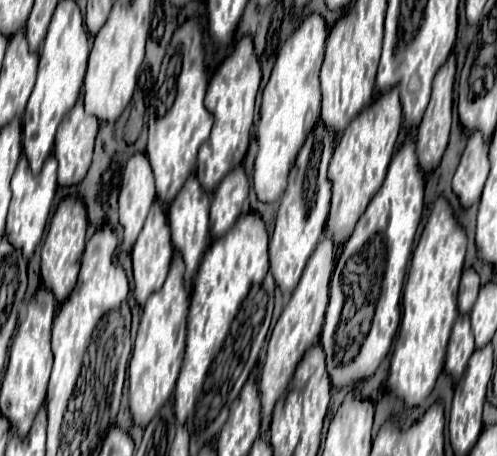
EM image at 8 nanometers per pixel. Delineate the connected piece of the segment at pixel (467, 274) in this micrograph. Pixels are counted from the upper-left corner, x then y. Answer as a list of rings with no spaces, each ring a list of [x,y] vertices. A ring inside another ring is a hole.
[[[473,268],[465,270],[463,278],[461,278],[461,286],[459,286],[459,312],[463,316],[469,314],[469,310],[473,308],[477,294],[479,294],[479,276]]]

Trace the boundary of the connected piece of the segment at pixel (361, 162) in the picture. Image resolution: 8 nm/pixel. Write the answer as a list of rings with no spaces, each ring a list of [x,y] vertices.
[[[393,88],[381,94],[375,104],[365,108],[347,126],[341,140],[337,142],[329,164],[329,180],[333,184],[333,196],[331,196],[327,230],[331,232],[333,242],[339,248],[343,248],[343,244],[349,240],[349,236],[355,230],[357,218],[361,218],[365,206],[371,202],[373,194],[381,188],[381,182],[385,180],[389,162],[395,152],[399,128],[401,128],[401,102],[399,102],[399,90]]]

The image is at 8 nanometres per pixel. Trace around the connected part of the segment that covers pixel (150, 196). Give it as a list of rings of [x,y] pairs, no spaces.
[[[135,154],[129,158],[127,168],[121,180],[119,192],[119,222],[125,228],[123,246],[125,254],[131,254],[131,248],[145,224],[151,204],[155,202],[155,180],[153,170],[145,154]]]

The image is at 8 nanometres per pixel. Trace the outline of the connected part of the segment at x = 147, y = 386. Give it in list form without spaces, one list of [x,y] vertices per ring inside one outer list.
[[[178,252],[173,256],[173,264],[163,288],[149,296],[143,306],[143,316],[139,324],[139,332],[133,346],[133,356],[129,362],[129,404],[133,422],[145,428],[153,414],[171,398],[175,390],[176,380],[185,352],[187,334],[187,314],[190,303],[190,293],[183,284],[183,262]]]

